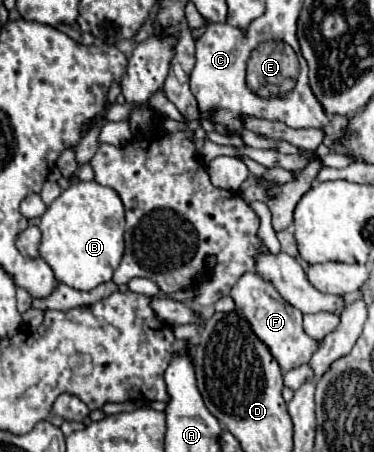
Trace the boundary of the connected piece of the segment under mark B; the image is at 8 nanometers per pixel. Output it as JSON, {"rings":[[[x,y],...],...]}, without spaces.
{"rings":[[[78,182],[64,190],[40,218],[40,256],[50,264],[56,280],[76,290],[92,290],[112,280],[124,254],[124,206],[116,190],[98,182]]]}

